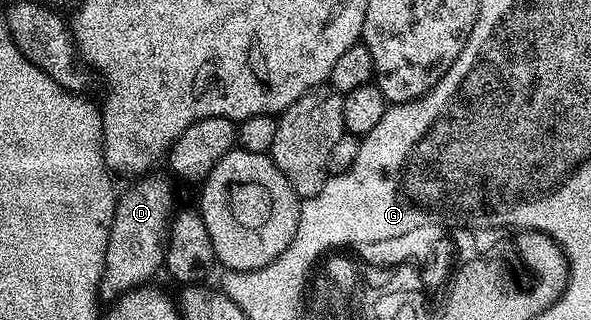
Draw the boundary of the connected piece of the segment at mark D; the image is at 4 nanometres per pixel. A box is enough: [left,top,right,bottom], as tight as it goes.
[99,175,173,301]

